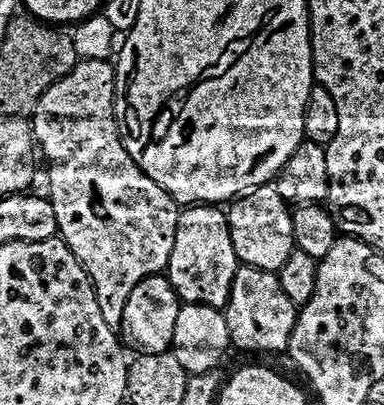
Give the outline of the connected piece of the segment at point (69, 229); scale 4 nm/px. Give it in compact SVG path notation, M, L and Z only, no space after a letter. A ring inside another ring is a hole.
M88 58L76 61L73 69L63 78L52 82L51 86L41 96L41 100L35 105L35 117L33 119L33 138L43 149L43 154L49 161L55 162L51 166L51 171L47 174L47 186L49 197L53 204L53 212L57 216L58 237L62 238L73 252L73 256L77 256L79 263L85 268L87 275L91 277L91 283L95 289L97 296L97 308L101 308L101 316L105 320L105 324L109 324L112 328L119 328L123 325L123 313L125 312L125 300L129 300L129 292L133 292L133 288L137 288L137 284L141 280L145 280L149 276L166 271L167 261L173 252L173 236L177 232L177 220L179 219L180 207L170 196L161 189L156 182L149 180L149 176L145 176L145 172L141 172L141 168L137 168L137 164L129 156L129 152L125 152L123 141L119 138L119 128L115 125L115 68L108 59L89 60Z

